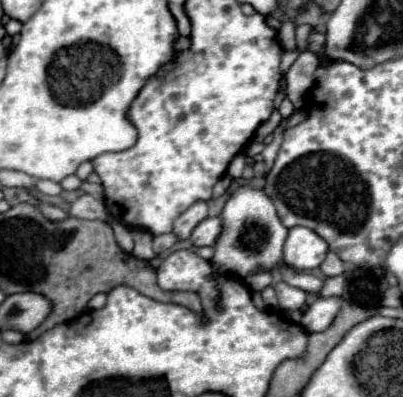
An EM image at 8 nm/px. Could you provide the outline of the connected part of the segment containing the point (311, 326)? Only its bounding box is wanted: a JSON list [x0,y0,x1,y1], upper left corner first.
[300,298,342,332]

